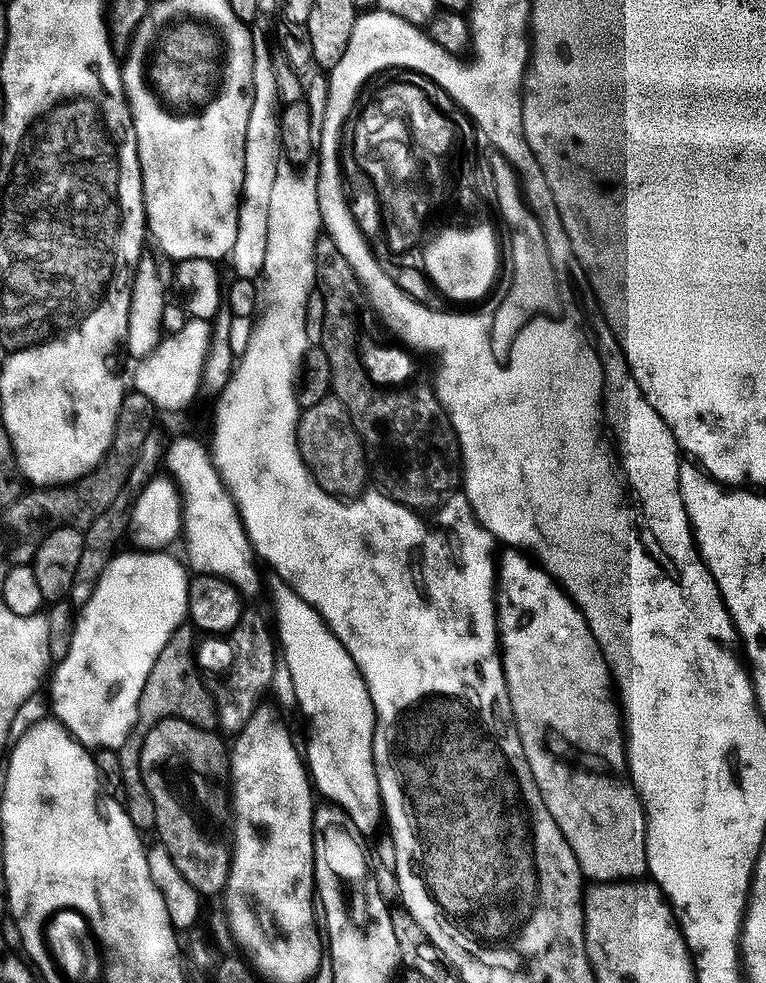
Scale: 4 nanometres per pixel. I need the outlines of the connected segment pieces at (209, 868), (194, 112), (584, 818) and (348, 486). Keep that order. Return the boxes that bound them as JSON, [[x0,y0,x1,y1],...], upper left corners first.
[[140,716,233,898],[123,32,252,262],[498,626,648,882],[296,394,370,500]]

